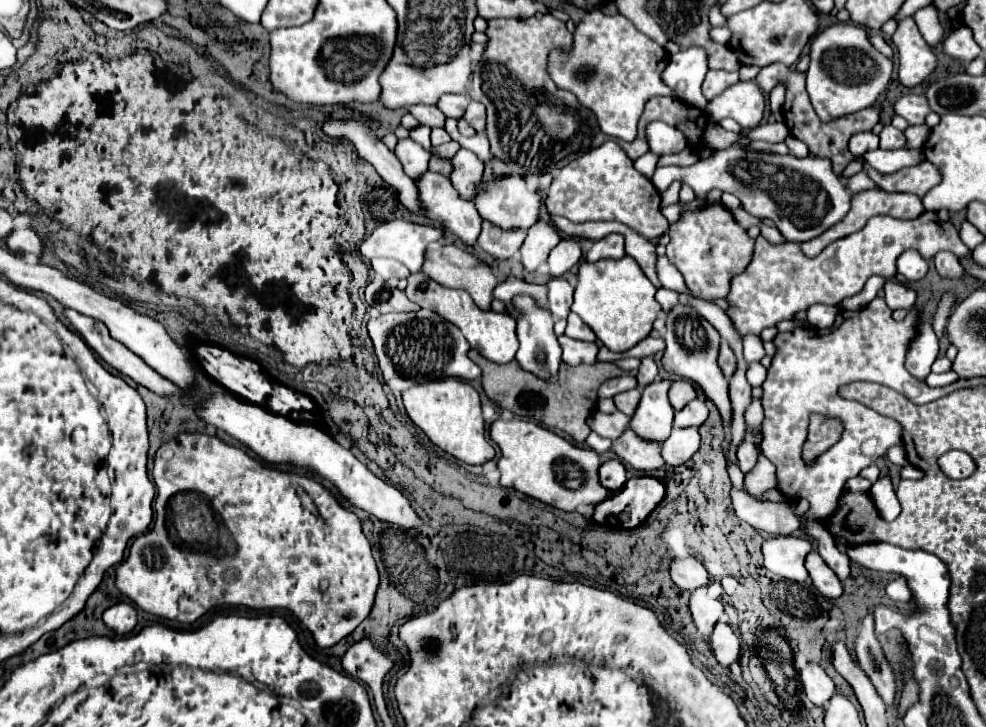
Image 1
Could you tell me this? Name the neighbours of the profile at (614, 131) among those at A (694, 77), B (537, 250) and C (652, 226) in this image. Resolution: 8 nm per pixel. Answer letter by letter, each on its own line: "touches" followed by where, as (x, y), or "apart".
A: touches (664, 81)
B: apart
C: touches (614, 139)

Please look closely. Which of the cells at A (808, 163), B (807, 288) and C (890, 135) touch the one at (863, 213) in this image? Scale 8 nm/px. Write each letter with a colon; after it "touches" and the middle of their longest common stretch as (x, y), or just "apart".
A: touches (832, 225)
B: touches (858, 231)
C: apart

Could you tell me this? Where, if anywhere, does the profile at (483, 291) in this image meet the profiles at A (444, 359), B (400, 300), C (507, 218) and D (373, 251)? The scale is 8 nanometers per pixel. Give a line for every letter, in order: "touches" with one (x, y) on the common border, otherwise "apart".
A: apart
B: apart
C: apart
D: touches (424, 257)

